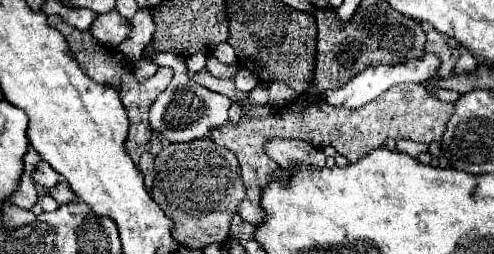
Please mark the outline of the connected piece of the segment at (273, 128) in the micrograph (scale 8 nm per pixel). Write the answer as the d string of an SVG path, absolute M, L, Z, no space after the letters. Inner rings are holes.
M397 84L391 86L387 92L383 92L379 98L371 100L369 104L361 108L343 108L343 106L331 106L323 98L313 96L299 96L293 104L277 108L275 114L265 118L249 118L241 116L239 124L225 122L221 128L213 130L209 136L217 146L223 146L231 150L241 166L241 180L245 184L247 198L237 206L237 214L243 218L243 222L249 224L261 224L265 220L265 210L261 208L261 194L263 186L269 186L269 182L279 180L281 184L289 184L289 176L285 176L285 170L273 162L265 154L265 142L269 138L299 138L309 142L311 146L325 148L333 146L341 156L345 156L351 164L361 160L371 150L385 144L387 138L405 138L415 142L431 144L433 140L439 140L445 124L451 114L449 104L439 102L437 98L427 94L423 84Z

